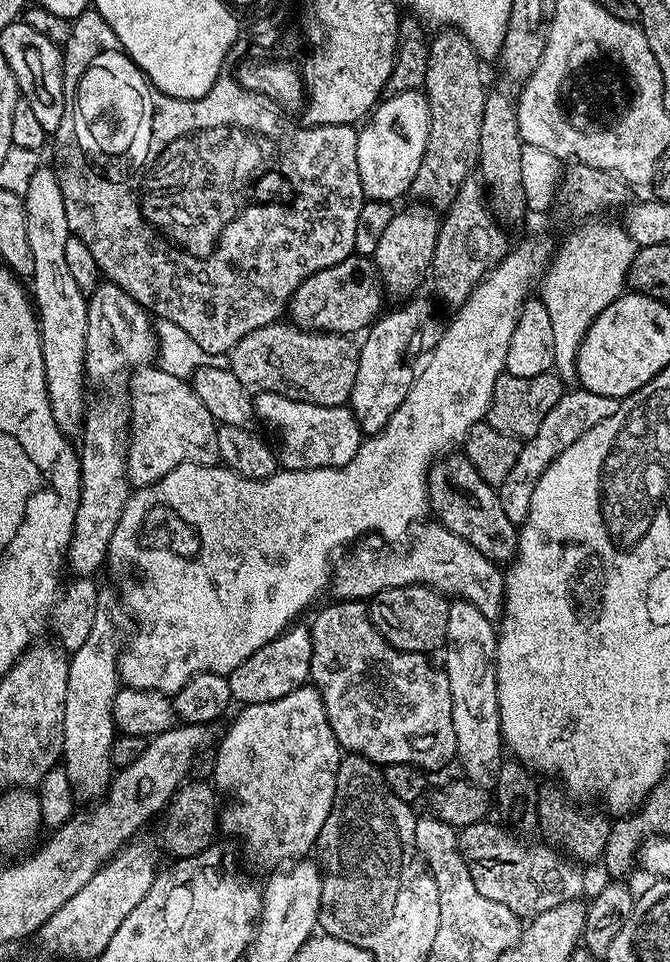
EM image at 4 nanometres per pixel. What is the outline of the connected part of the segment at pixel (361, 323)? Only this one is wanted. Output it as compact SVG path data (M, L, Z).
M353 254L306 278L289 300L287 315L297 328L308 332L357 334L363 333L381 315L384 300L386 293L380 282L380 269L369 257Z

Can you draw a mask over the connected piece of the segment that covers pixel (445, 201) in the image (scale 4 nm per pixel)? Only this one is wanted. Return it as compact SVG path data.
M440 30L437 36L433 35L428 49L428 65L426 78L422 89L428 97L430 122L428 123L428 141L426 154L422 154L422 166L418 166L418 174L414 178L410 189L413 201L433 210L447 210L454 202L458 190L473 175L480 158L480 135L482 134L482 110L486 106L488 92L484 88L484 76L480 73L482 61L476 55L476 48L467 36L459 30Z

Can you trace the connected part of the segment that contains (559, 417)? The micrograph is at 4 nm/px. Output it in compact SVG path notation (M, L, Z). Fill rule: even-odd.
M583 390L575 391L565 391L558 406L554 406L554 410L550 410L550 414L546 414L546 418L542 418L542 426L538 426L538 434L523 441L518 454L518 462L514 462L514 470L510 470L510 474L506 474L506 482L498 485L502 510L506 510L506 518L510 518L510 522L514 525L523 524L526 514L530 514L530 497L534 494L534 486L538 486L538 478L542 478L542 474L548 469L550 462L554 462L554 458L558 458L558 454L562 454L562 450L566 450L566 446L578 442L578 438L582 438L582 434L586 434L586 430L590 430L594 426L598 426L598 422L610 418L610 414L614 414L614 410L618 410L620 405L620 400L614 396L603 396Z

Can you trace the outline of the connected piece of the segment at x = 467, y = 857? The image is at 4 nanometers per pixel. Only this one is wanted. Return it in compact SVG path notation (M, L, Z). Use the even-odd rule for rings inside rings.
M480 820L458 832L460 856L466 862L466 870L470 870L470 878L474 878L474 890L478 890L482 898L506 906L515 916L531 918L585 895L579 863L569 860L547 843L523 844L519 835L492 823Z

